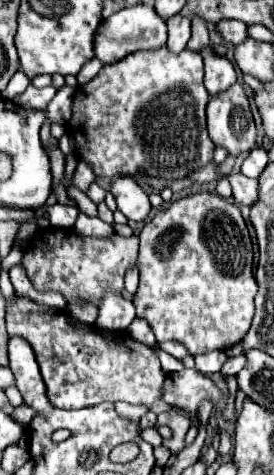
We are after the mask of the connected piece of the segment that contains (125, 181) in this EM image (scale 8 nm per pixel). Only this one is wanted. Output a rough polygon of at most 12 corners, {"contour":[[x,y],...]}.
{"contour":[[134,177],[112,181],[118,209],[132,221],[150,213],[146,191]]}

